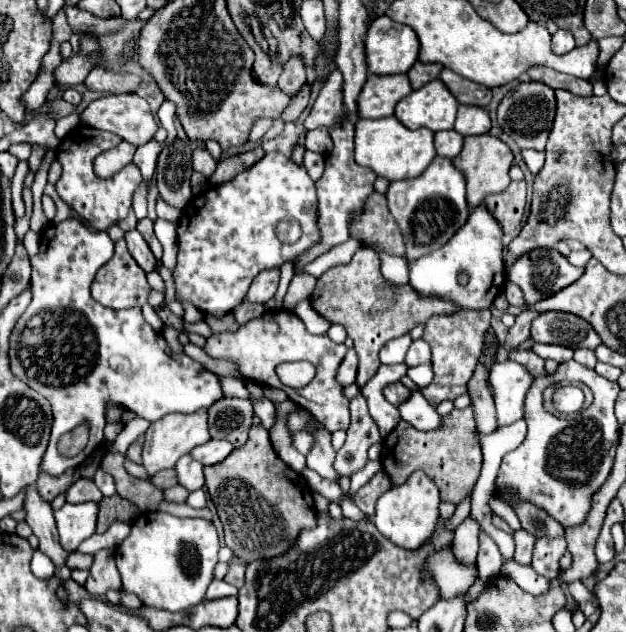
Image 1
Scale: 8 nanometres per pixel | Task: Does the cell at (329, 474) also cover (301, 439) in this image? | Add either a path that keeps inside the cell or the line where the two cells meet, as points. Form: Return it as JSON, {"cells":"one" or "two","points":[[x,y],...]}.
{"cells":"two","points":[[306,432],[314,438],[314,444],[312,444],[312,448],[310,448],[310,452],[308,452],[306,457]]}

